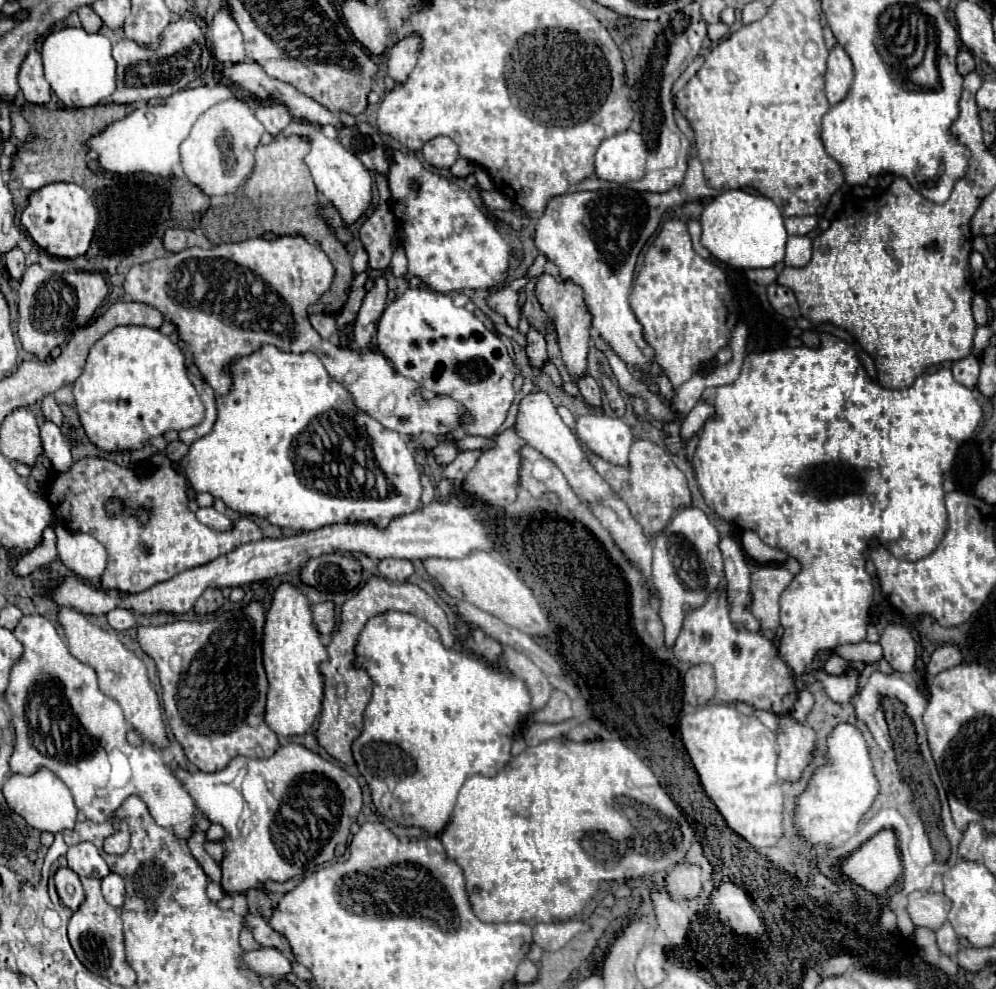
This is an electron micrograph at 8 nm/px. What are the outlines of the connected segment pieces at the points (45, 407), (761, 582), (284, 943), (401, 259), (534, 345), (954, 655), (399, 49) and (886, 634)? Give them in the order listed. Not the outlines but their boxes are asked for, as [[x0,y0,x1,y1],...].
[[42,394,62,426],[750,566,794,638],[246,914,296,962],[390,248,406,278],[526,328,548,368],[928,644,964,676],[388,34,422,82],[880,622,916,672]]

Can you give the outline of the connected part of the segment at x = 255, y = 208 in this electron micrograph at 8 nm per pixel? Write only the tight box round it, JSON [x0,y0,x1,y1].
[202,136,352,314]

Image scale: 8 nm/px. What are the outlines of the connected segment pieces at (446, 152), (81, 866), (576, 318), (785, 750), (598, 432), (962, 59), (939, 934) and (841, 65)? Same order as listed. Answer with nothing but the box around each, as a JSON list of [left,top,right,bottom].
[[422,136,460,168],[68,842,110,880],[536,274,590,380],[778,714,816,782],[576,414,634,466],[958,50,974,74],[936,922,958,956],[826,44,854,104]]

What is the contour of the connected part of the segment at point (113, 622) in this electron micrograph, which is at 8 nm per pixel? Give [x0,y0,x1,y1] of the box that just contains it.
[106,608,136,630]

